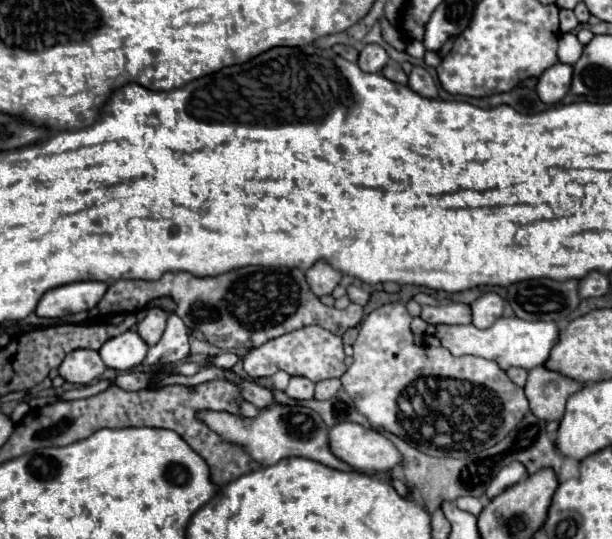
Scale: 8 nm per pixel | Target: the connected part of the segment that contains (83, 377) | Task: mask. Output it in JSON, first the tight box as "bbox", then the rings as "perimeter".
{"bbox":[58,348,106,384],"perimeter":[[[78,348],[70,352],[64,362],[58,366],[58,374],[70,384],[90,384],[92,380],[100,378],[106,370],[100,354],[96,350]]]}

